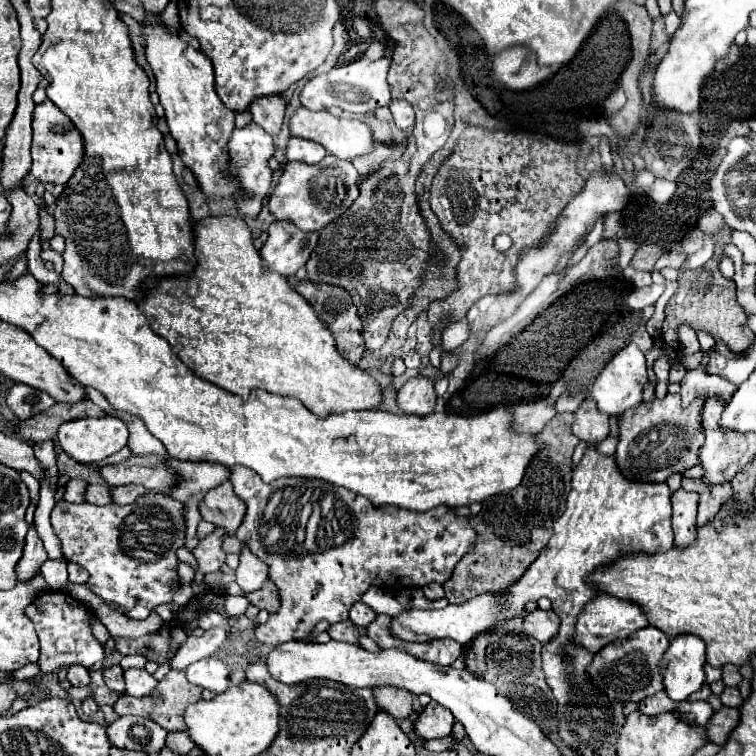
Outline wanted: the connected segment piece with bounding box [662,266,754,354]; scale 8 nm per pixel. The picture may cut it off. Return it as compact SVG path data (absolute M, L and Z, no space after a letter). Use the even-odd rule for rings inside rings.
M708 266L696 270L694 276L692 270L684 270L678 282L680 288L670 298L666 306L666 320L662 324L662 338L666 350L678 348L678 328L682 324L688 324L696 332L708 332L710 336L714 336L716 342L724 342L734 354L746 352L752 346L754 334L746 326L746 312L736 300L736 288L708 288Z

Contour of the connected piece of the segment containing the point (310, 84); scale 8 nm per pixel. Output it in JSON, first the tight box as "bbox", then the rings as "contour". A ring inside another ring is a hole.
{"bbox":[300,58,390,112],"contour":[[[360,58],[356,62],[350,62],[348,66],[334,68],[326,74],[318,74],[306,82],[306,86],[300,92],[300,102],[308,110],[326,110],[330,106],[340,106],[346,112],[370,112],[380,106],[390,104],[390,86],[386,82],[388,76],[390,58],[380,60],[366,60]]]}

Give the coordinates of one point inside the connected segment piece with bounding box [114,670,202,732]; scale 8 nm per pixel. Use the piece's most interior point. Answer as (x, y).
(166, 707)

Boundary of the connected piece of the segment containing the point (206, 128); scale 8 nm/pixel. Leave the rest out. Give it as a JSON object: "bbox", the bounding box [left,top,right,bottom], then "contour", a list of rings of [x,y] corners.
{"bbox":[142,18,242,198],"contour":[[[156,18],[150,22],[150,26],[142,28],[146,38],[146,60],[154,72],[156,92],[166,112],[170,134],[178,144],[178,156],[182,158],[184,166],[192,170],[204,194],[236,198],[242,190],[242,184],[238,184],[240,180],[228,168],[230,154],[226,150],[234,130],[234,112],[228,110],[214,92],[212,64],[200,50],[186,46],[178,34],[168,34],[166,28],[158,26]]]}

